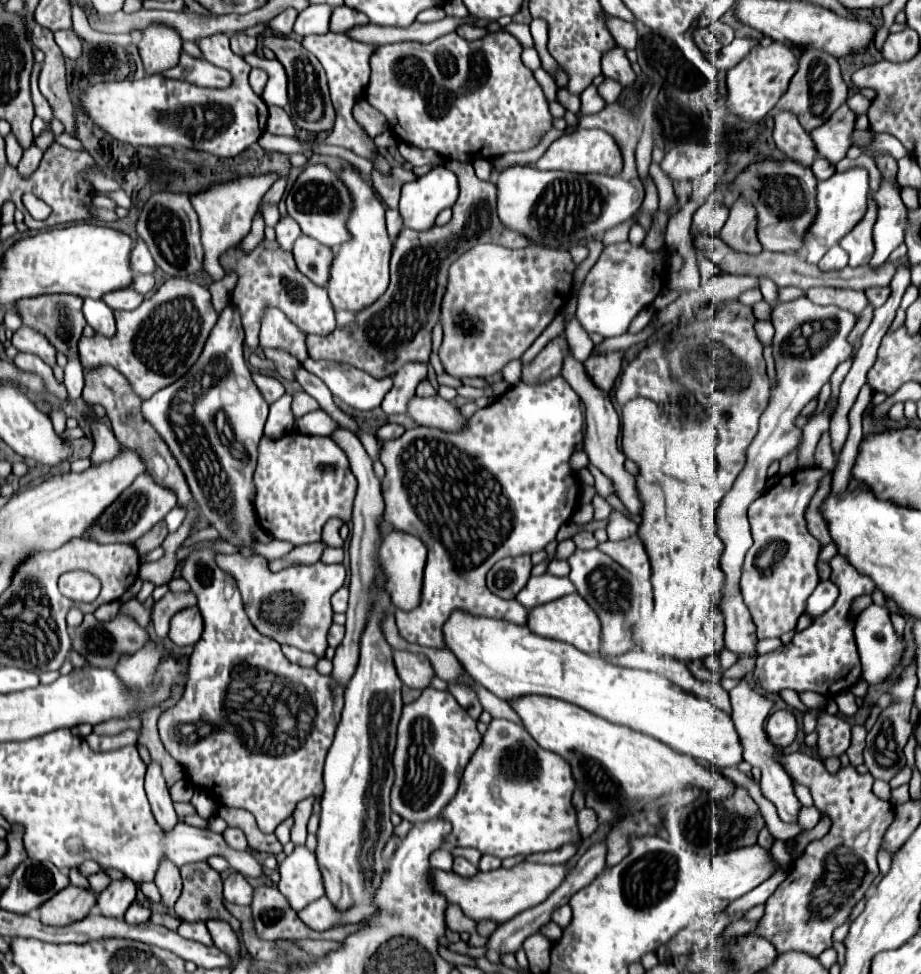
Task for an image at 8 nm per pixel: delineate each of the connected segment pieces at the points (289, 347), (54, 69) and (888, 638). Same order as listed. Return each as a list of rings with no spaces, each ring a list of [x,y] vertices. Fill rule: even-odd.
[[[269,308],[263,318],[261,326],[261,348],[277,348],[285,350],[291,356],[303,364],[307,360],[307,346],[305,346],[305,334],[291,324],[285,314],[281,314],[277,308]]]
[[[37,22],[33,24],[33,40],[35,46],[45,54],[45,62],[39,74],[39,90],[45,98],[49,98],[49,104],[53,108],[53,114],[57,120],[63,122],[65,132],[69,136],[75,136],[75,116],[73,116],[73,104],[67,94],[67,80],[65,80],[65,58],[61,56],[61,50],[57,48],[53,40],[53,32],[47,28],[41,28]]]
[[[871,604],[857,616],[855,624],[855,640],[859,648],[859,658],[861,658],[861,678],[867,684],[881,684],[887,680],[887,676],[893,672],[893,668],[899,664],[903,650],[905,650],[905,638],[897,636],[891,620],[889,620],[889,610],[885,606]]]

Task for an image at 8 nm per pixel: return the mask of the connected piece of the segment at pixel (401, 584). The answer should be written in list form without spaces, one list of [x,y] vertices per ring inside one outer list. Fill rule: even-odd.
[[[399,530],[389,532],[381,544],[381,568],[385,568],[385,576],[389,576],[389,596],[393,596],[393,608],[413,610],[415,604],[421,602],[421,580],[427,548],[417,536]]]

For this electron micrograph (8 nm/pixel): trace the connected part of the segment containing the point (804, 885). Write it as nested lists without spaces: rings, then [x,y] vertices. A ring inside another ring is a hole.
[[[793,752],[793,754],[777,754],[777,762],[787,770],[787,776],[795,782],[802,784],[811,790],[815,808],[823,814],[827,814],[833,820],[833,826],[829,834],[825,834],[819,840],[813,840],[805,848],[805,858],[795,864],[791,874],[779,888],[773,892],[773,896],[767,900],[765,916],[761,918],[761,926],[755,930],[763,938],[771,940],[777,952],[789,952],[789,950],[803,950],[811,956],[819,956],[825,948],[831,948],[831,934],[837,926],[845,924],[849,918],[851,908],[865,896],[867,888],[879,874],[877,866],[877,852],[881,846],[881,836],[885,836],[889,824],[893,822],[893,806],[881,798],[877,798],[871,790],[873,778],[871,774],[859,774],[853,766],[841,768],[835,776],[831,776],[821,760],[815,760],[807,754]]]

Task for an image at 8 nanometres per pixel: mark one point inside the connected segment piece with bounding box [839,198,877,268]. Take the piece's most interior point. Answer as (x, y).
(859, 244)

